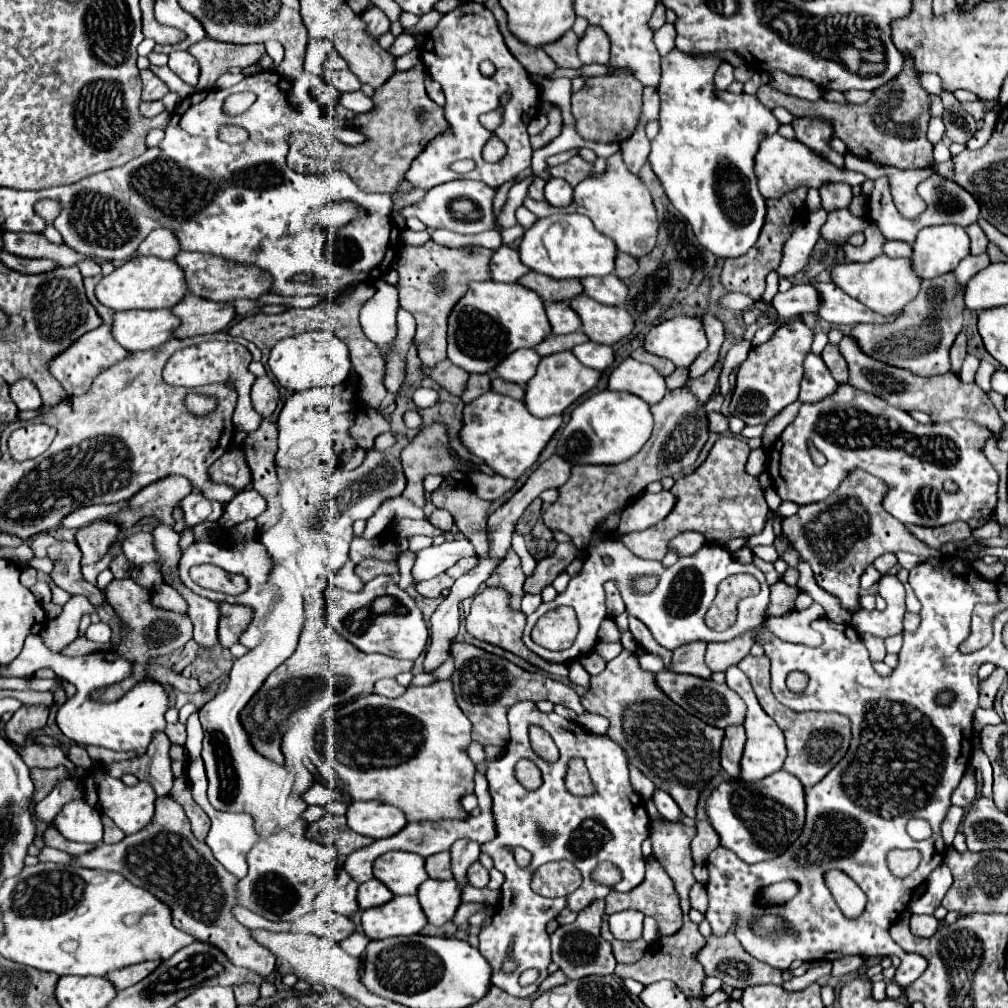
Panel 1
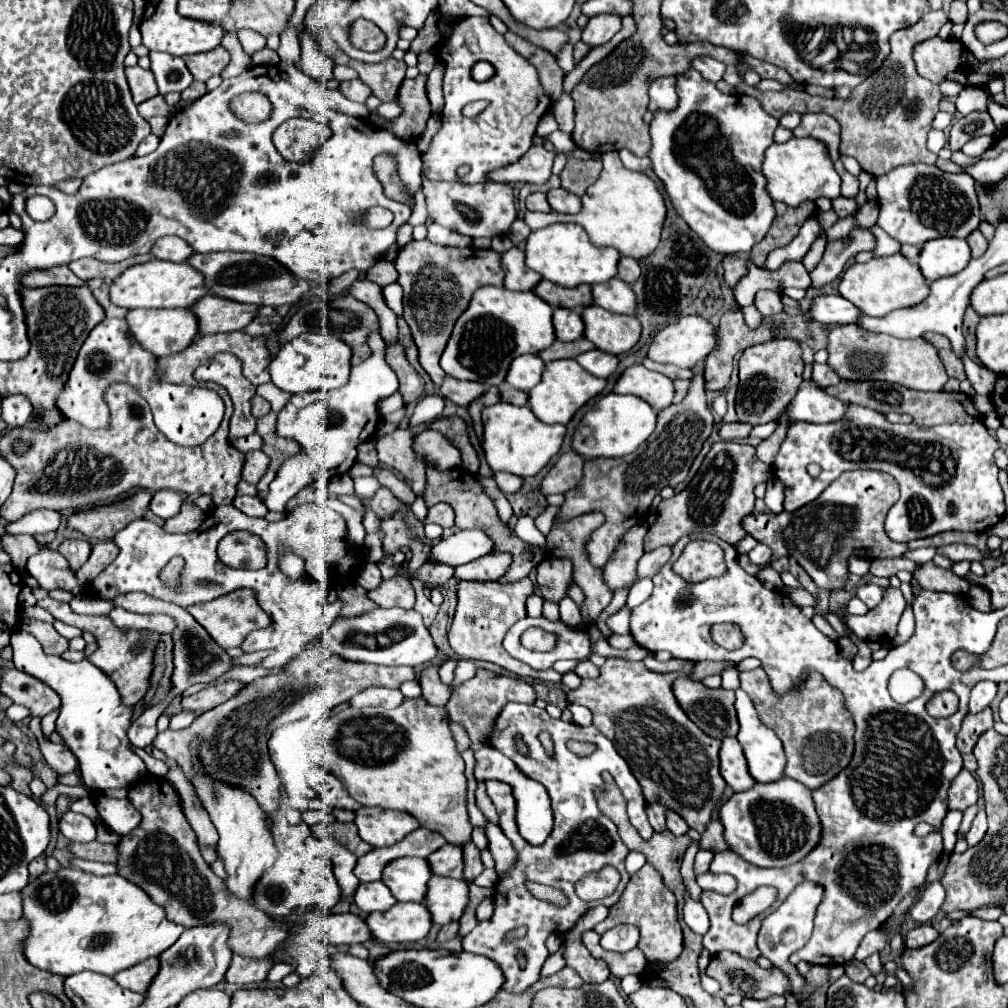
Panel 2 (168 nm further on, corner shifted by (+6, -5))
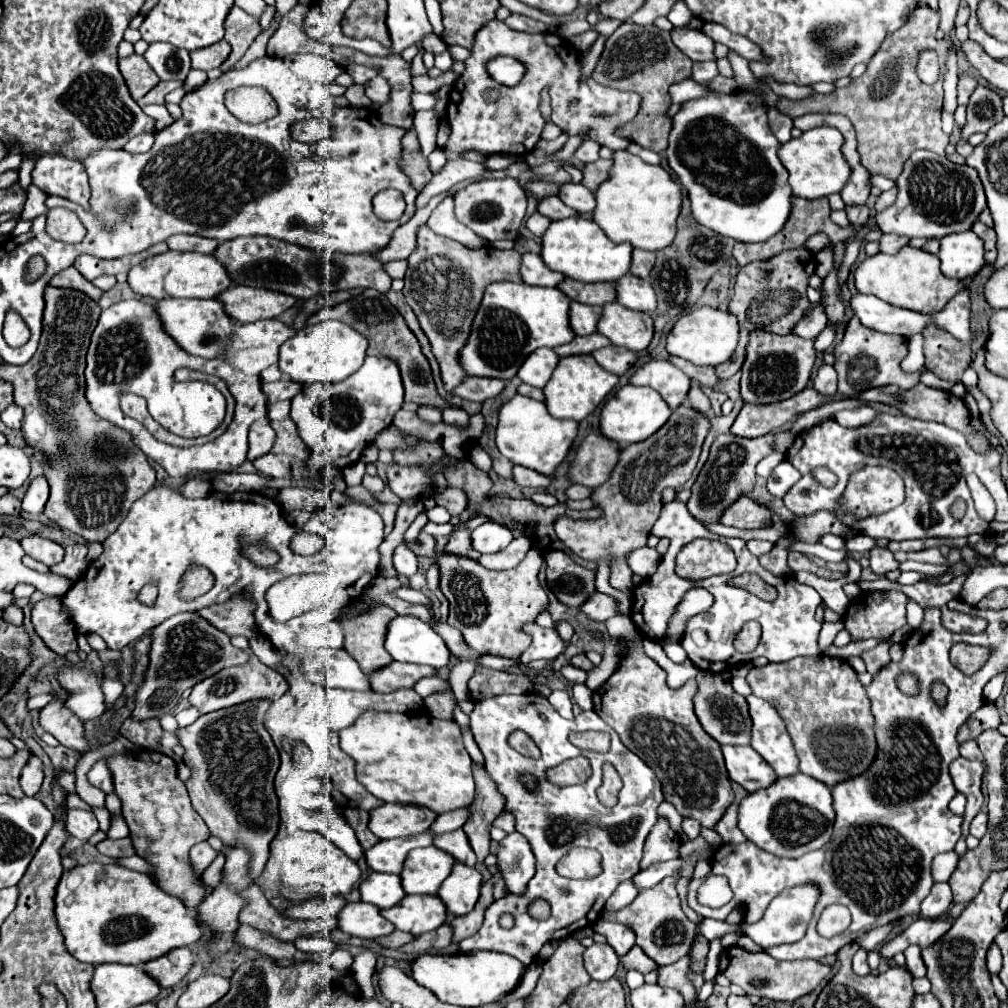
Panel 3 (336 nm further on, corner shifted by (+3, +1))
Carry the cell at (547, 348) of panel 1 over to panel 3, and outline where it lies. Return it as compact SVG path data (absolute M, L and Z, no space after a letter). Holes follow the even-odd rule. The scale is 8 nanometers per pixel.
M592 333L592 335L586 335L586 337L574 337L574 341L566 343L566 345L560 345L556 347L554 351L560 355L560 357L568 357L568 355L580 355L580 353L592 353L594 349L602 349L602 347L608 347L610 341L600 335L600 333Z

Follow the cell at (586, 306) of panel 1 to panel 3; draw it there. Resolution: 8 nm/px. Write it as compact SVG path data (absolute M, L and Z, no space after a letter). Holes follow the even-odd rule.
M608 303L598 323L598 333L606 335L612 345L644 351L654 337L654 321L648 313L626 309L620 303Z

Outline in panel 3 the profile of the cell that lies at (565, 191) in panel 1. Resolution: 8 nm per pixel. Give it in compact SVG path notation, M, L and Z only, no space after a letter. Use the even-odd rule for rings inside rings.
M564 183L560 187L558 197L562 201L566 201L568 207L576 209L578 213L590 213L596 207L596 197L590 189L586 189L584 185L576 185L576 183Z

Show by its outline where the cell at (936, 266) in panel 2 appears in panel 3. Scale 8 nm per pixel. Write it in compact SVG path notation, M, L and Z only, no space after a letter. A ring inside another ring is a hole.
M972 231L946 235L940 241L938 257L942 261L940 269L946 277L966 279L980 273L980 269L986 265L984 241Z

